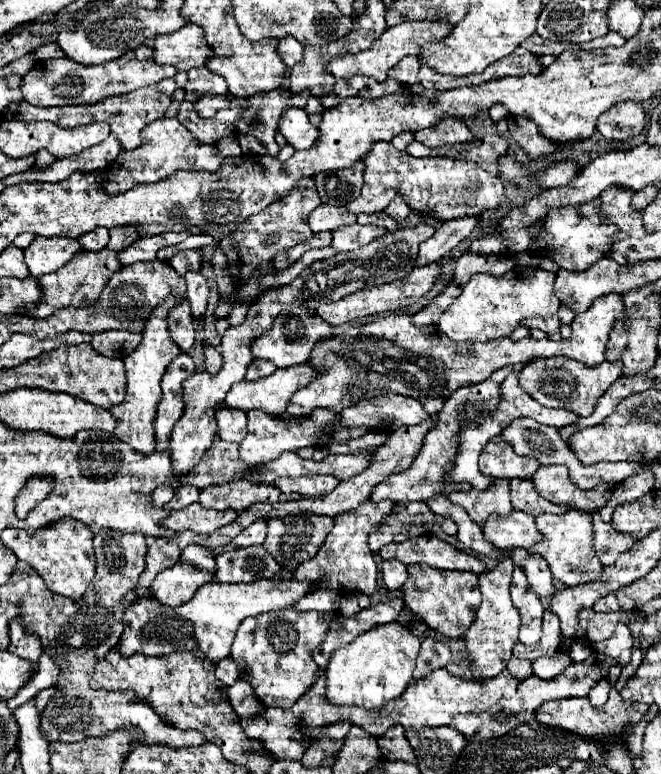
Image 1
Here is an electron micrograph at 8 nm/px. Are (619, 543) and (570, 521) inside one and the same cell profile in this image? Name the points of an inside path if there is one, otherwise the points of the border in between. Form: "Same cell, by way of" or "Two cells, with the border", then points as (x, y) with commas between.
Two cells, with the border (591, 513), (593, 523), (593, 550), (595, 550), (597, 558), (601, 561), (601, 564), (603, 564), (604, 567)

